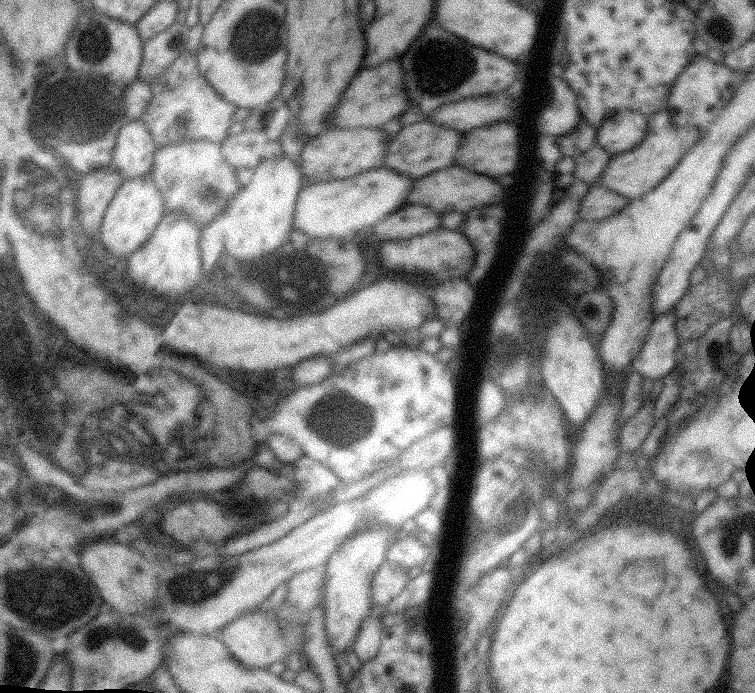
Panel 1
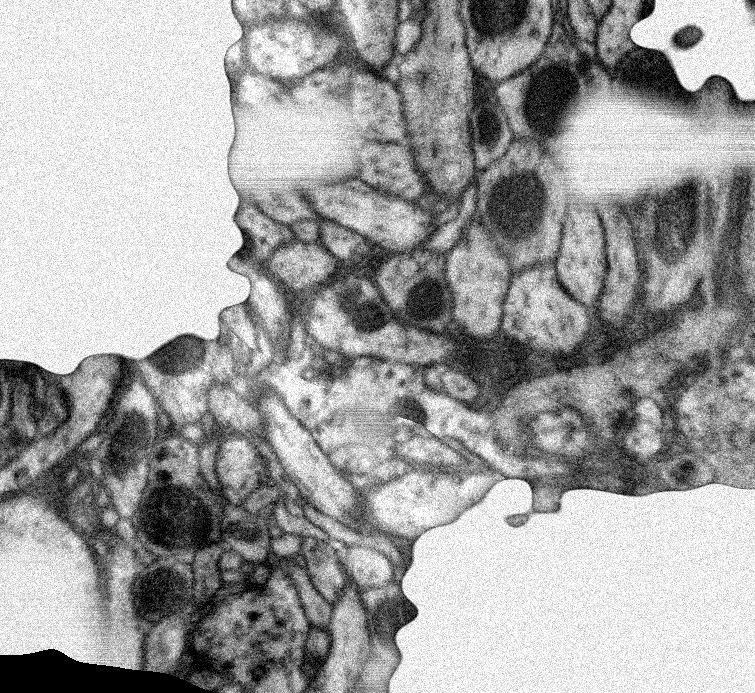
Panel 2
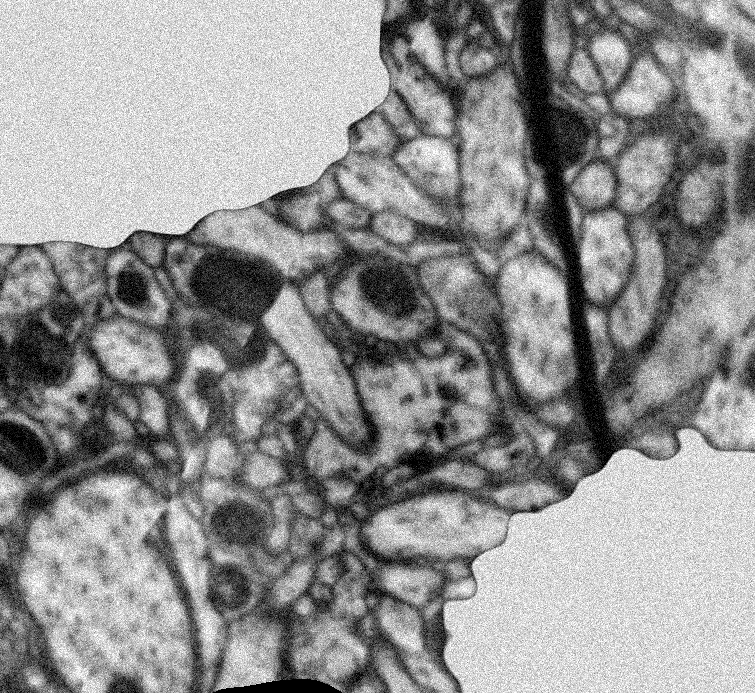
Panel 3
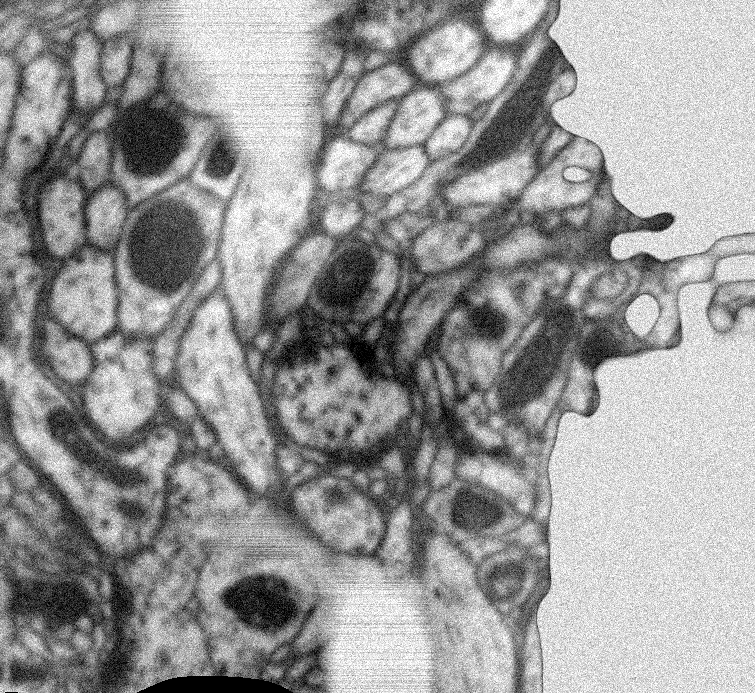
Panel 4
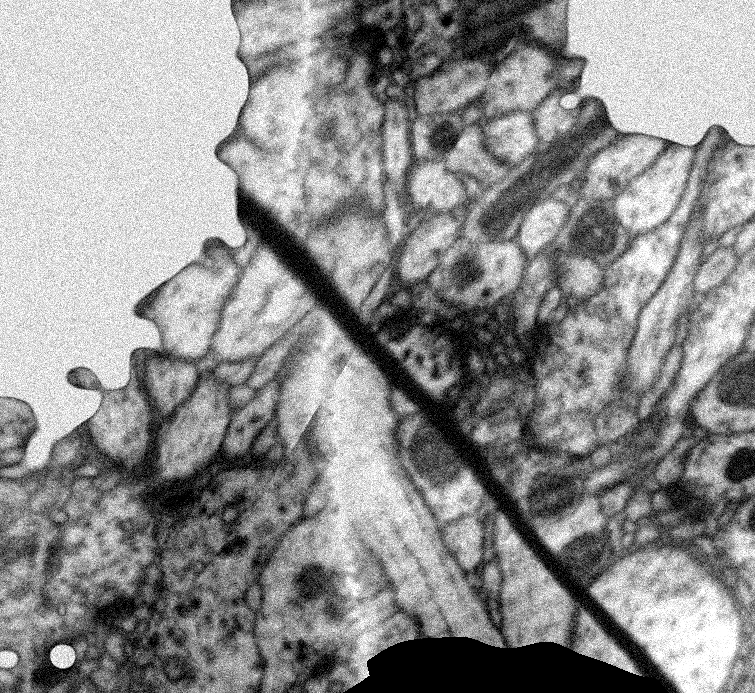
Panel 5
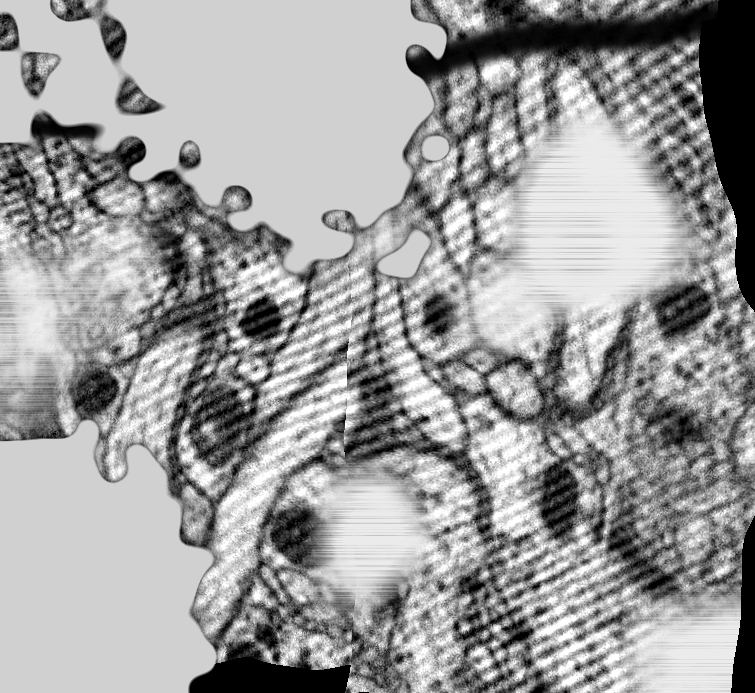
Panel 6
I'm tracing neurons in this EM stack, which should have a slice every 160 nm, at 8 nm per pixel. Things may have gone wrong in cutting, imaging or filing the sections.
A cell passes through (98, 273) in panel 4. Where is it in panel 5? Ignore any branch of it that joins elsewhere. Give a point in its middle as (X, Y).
(182, 320)

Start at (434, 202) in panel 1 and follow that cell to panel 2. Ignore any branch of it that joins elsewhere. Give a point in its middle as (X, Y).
(277, 200)

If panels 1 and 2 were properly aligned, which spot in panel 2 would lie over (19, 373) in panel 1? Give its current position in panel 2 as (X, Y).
(664, 393)

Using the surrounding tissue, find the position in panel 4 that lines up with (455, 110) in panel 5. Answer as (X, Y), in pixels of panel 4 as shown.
(391, 108)

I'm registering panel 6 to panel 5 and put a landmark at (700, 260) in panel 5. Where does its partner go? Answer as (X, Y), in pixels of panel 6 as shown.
(22, 166)

